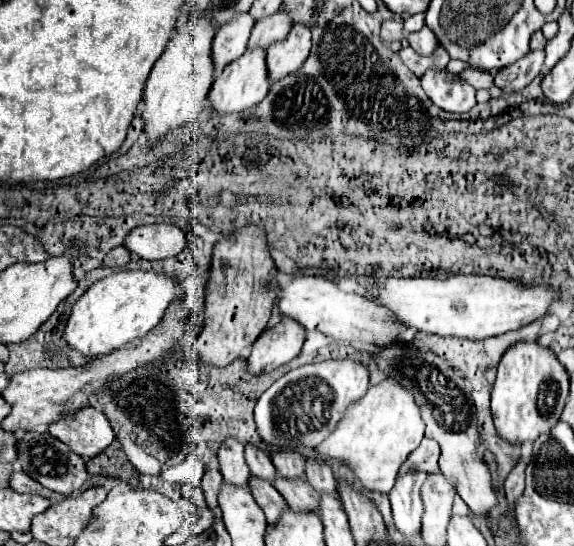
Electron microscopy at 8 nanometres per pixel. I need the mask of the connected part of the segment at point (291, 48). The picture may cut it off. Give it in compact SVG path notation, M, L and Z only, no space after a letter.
M294 23L286 39L268 47L266 61L268 61L268 73L272 83L302 67L302 63L310 53L310 39L312 39L310 27L302 23Z

